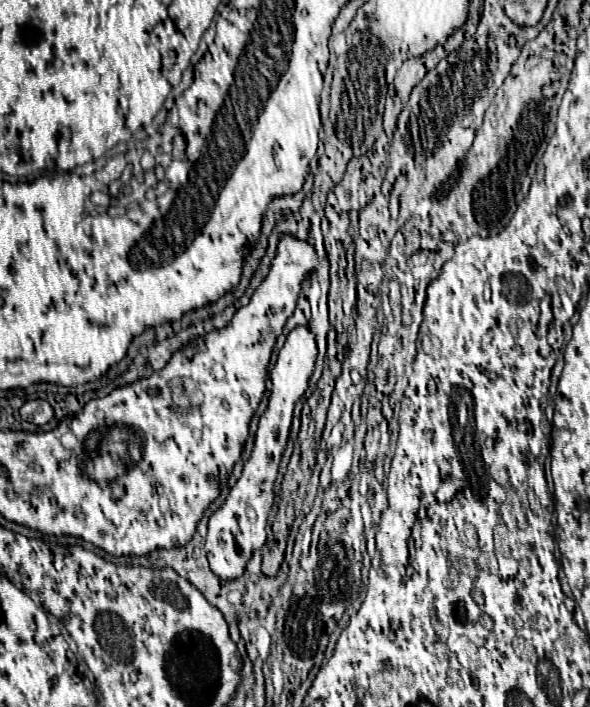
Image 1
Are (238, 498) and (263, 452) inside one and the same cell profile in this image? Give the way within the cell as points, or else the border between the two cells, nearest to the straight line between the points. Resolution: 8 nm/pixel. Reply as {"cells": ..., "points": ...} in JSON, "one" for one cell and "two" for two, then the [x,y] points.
{"cells":"one","points":[[259,475]]}

